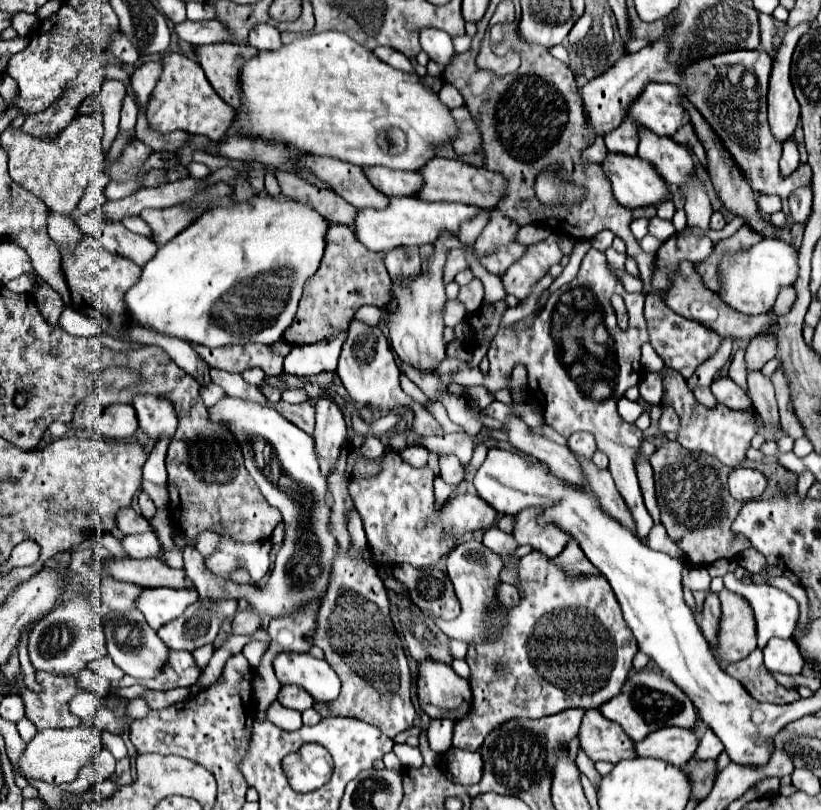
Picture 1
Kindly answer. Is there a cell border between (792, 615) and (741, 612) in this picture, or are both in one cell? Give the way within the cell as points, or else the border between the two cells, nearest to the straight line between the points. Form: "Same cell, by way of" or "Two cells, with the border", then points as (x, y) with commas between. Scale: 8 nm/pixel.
Two cells, with the border (725, 588), (733, 593), (742, 595), (749, 602), (756, 621), (758, 648)

